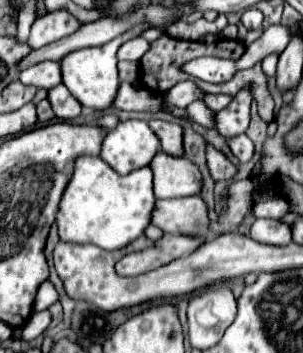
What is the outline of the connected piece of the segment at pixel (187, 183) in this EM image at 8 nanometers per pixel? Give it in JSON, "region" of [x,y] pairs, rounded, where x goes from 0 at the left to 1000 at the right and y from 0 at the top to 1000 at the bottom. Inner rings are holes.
{"region":[[[525,431],[492,470],[512,493],[518,561],[611,561],[670,538],[663,482],[617,448]]]}

